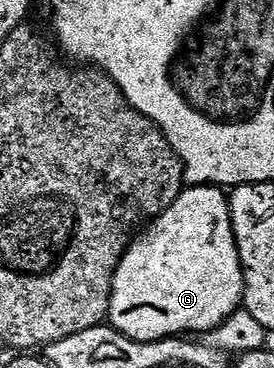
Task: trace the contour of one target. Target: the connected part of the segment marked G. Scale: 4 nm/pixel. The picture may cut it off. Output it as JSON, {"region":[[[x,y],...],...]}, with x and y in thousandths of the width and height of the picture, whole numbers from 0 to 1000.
{"region":[[[715,500],[672,508],[668,522],[631,549],[631,560],[617,560],[617,571],[602,571],[577,592],[547,601],[482,649],[478,660],[464,666],[464,685],[442,701],[442,712],[427,723],[420,753],[412,755],[391,870],[401,889],[416,891],[423,902],[442,905],[445,913],[467,913],[474,924],[496,924],[526,935],[529,929],[558,929],[562,924],[602,924],[613,913],[755,905],[770,891],[807,886],[843,856],[876,845],[883,823],[887,726],[880,723],[880,701],[872,698],[865,658],[850,636],[850,614],[843,611],[843,546],[832,524],[781,500]]]}

